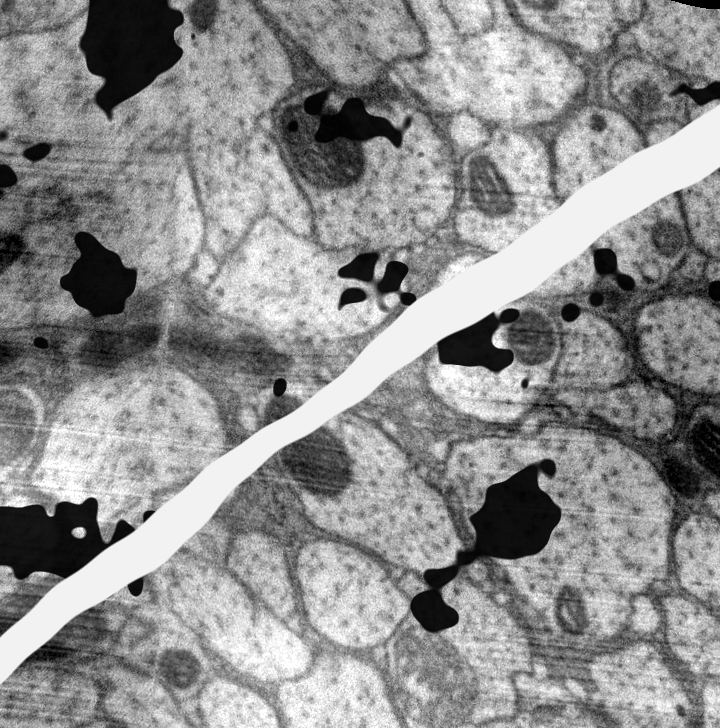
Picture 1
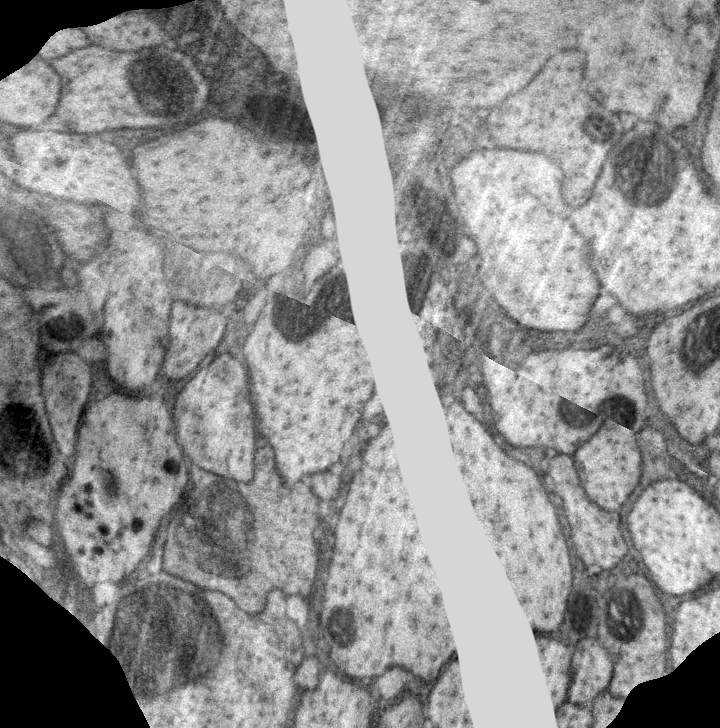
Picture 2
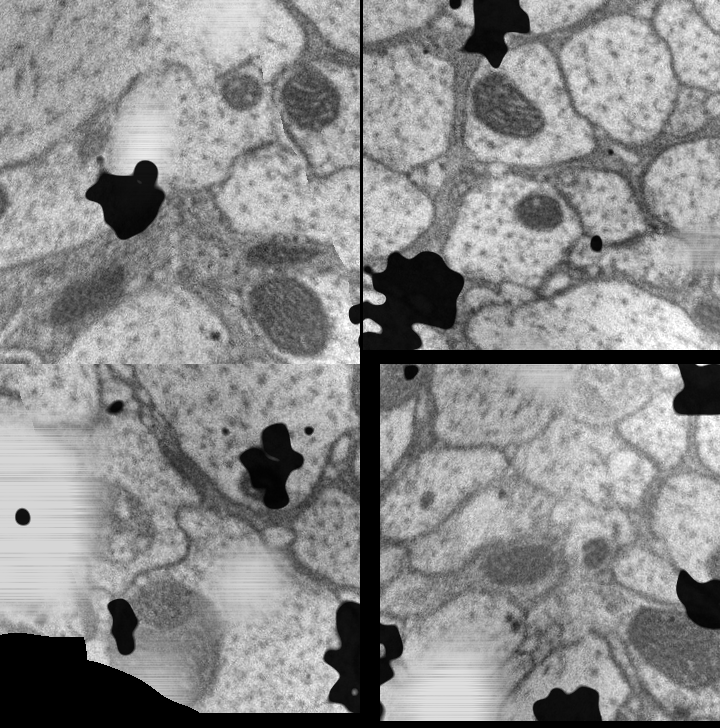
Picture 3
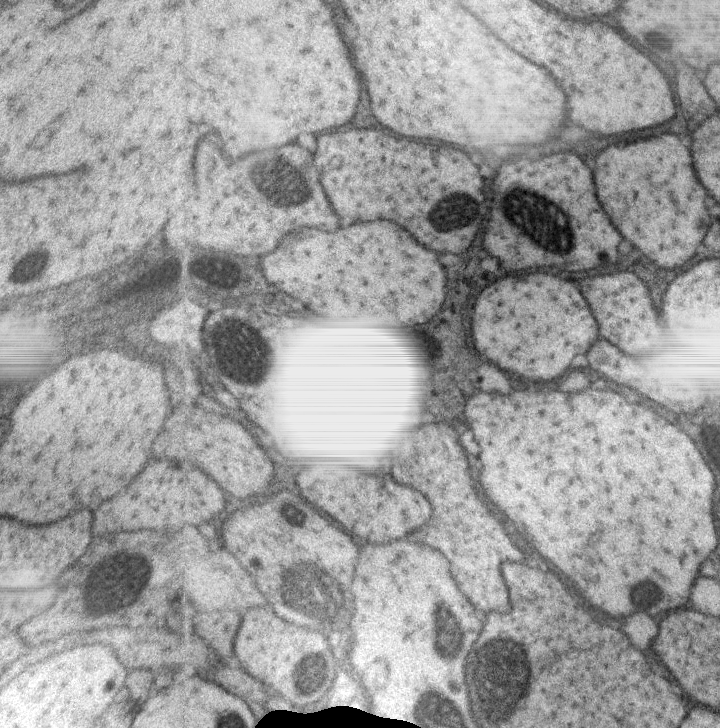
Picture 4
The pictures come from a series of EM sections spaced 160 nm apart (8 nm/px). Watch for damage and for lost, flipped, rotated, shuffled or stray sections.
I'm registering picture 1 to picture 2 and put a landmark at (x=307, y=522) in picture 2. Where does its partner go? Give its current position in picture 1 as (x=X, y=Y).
(x=478, y=587)

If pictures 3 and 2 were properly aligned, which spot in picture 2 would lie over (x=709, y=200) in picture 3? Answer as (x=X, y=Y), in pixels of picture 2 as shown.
(x=671, y=559)

